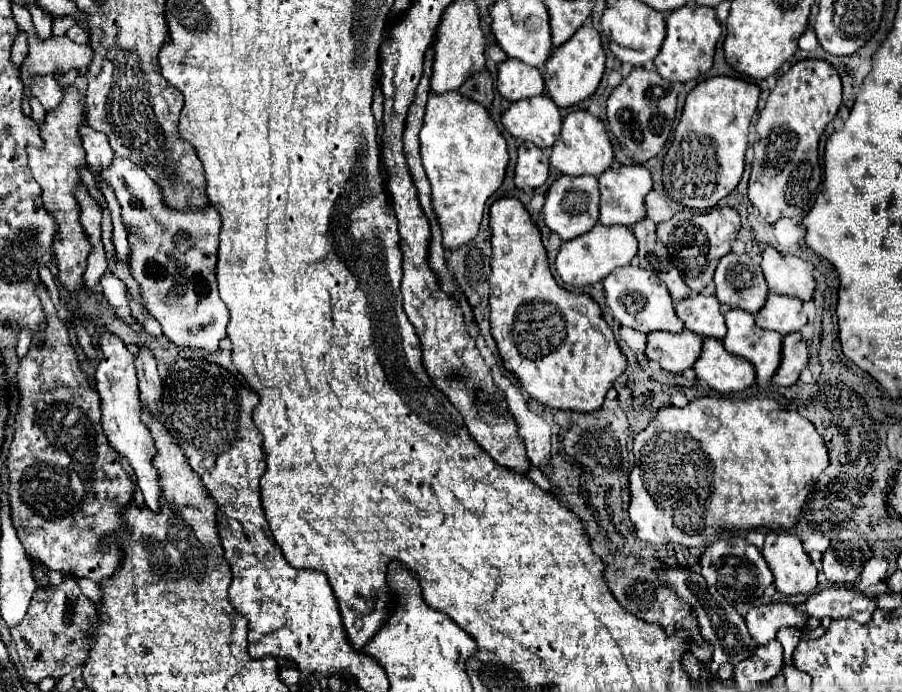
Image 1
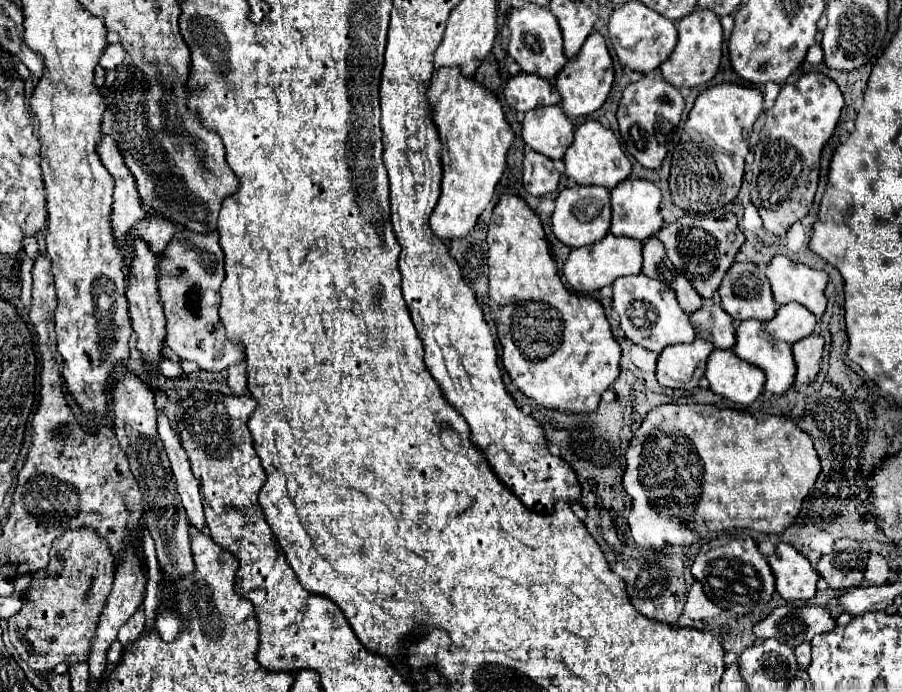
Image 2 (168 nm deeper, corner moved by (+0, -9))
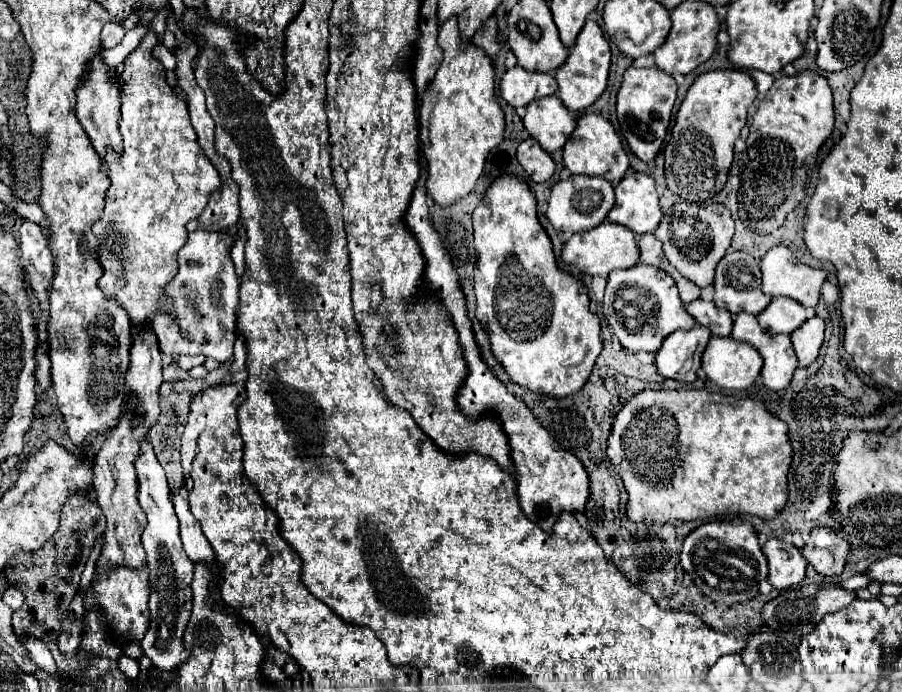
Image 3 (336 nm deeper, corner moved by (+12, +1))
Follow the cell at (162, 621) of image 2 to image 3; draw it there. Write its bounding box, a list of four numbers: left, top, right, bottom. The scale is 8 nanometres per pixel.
[137,440,193,670]

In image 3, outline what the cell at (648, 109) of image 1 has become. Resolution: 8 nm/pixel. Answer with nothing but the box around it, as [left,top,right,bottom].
[617,68,677,162]

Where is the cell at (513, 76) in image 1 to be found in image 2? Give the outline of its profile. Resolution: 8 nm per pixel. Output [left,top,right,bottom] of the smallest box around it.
[503,72,559,112]

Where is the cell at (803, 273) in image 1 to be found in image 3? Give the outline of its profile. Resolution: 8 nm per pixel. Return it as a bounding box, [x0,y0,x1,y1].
[761,246,827,306]

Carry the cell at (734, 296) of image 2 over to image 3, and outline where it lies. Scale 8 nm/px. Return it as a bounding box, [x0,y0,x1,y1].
[715,252,771,316]

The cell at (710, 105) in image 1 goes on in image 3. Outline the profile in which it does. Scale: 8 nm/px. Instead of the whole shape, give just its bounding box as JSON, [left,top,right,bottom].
[665,70,755,202]

